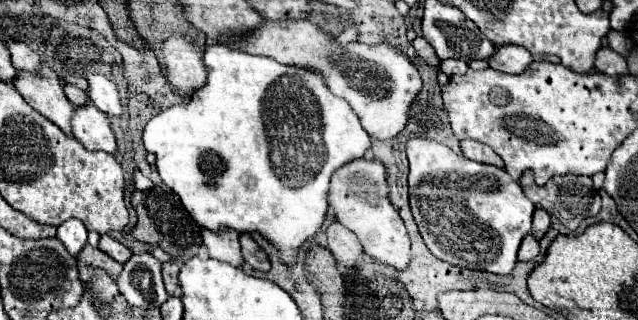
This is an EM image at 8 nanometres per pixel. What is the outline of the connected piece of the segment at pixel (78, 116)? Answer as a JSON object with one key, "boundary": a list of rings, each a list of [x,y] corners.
{"boundary":[[[92,103],[74,109],[74,115],[72,115],[72,135],[88,151],[116,153],[116,139],[114,139],[114,131],[110,127],[110,121]]]}

